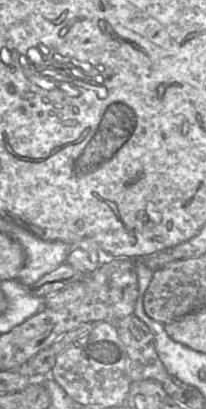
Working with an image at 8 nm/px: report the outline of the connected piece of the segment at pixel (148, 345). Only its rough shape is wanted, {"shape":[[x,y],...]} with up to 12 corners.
{"shape":[[134,315],[115,322],[132,382],[170,376],[151,329]]}

